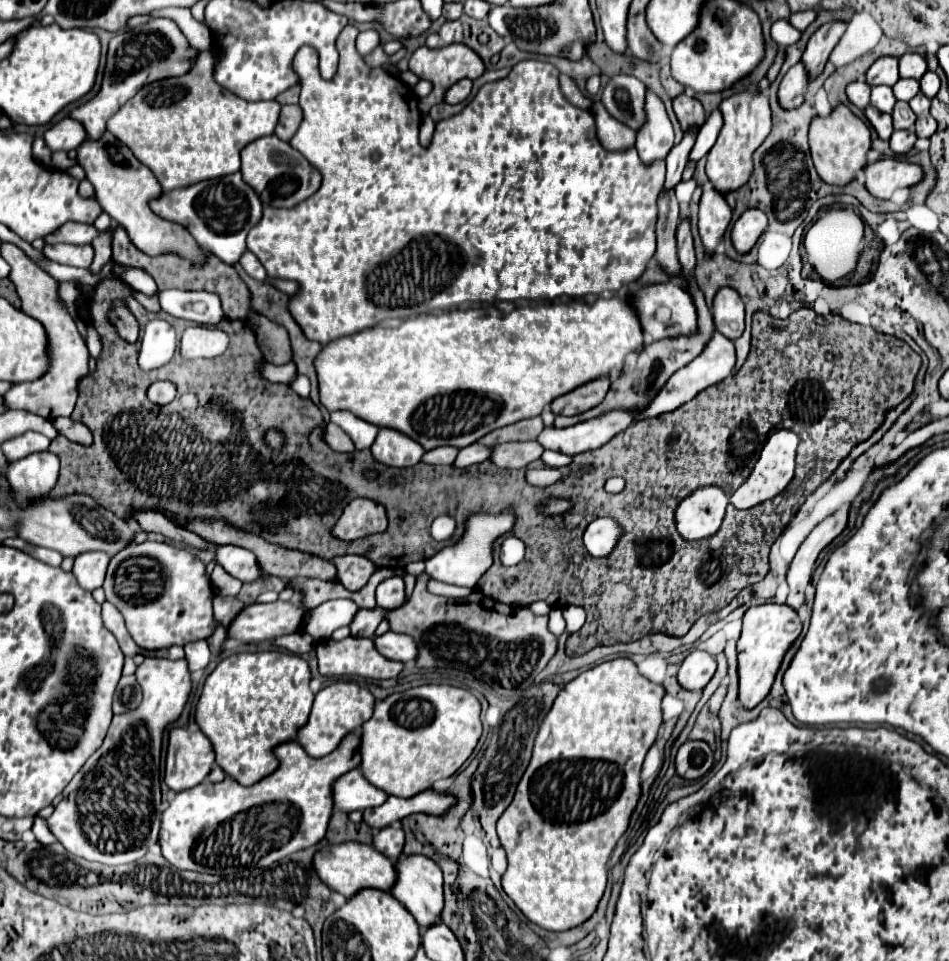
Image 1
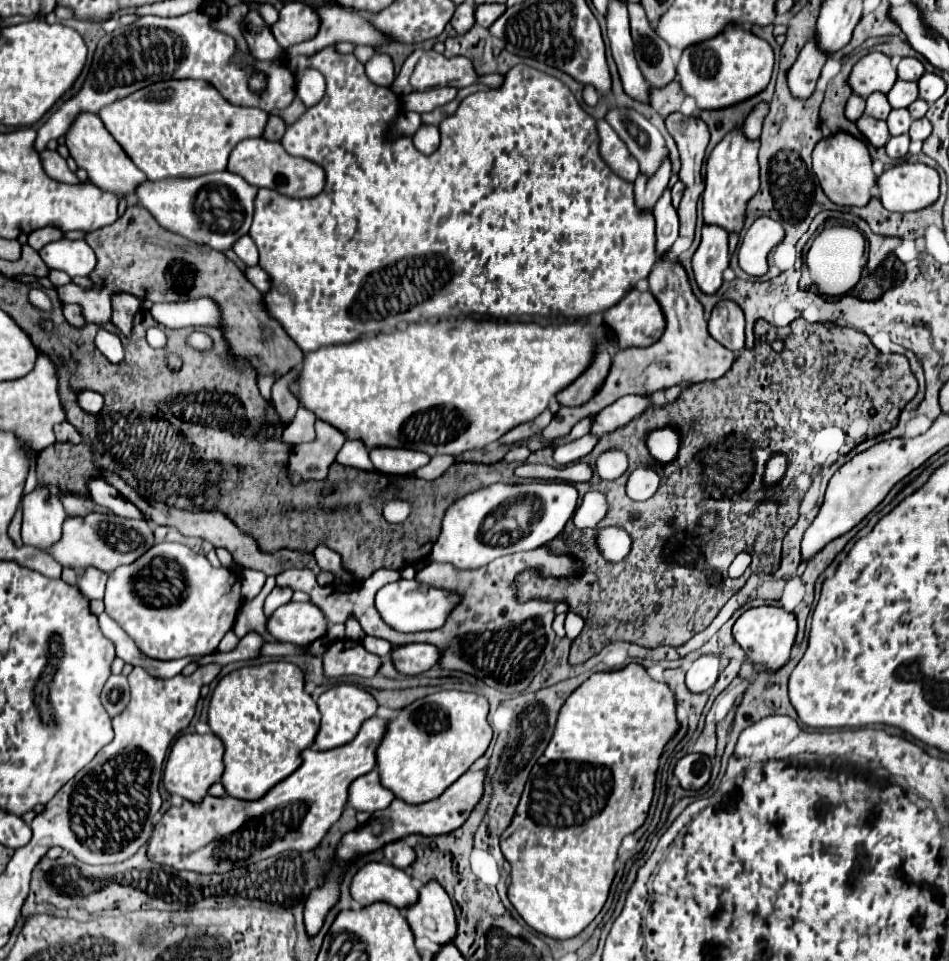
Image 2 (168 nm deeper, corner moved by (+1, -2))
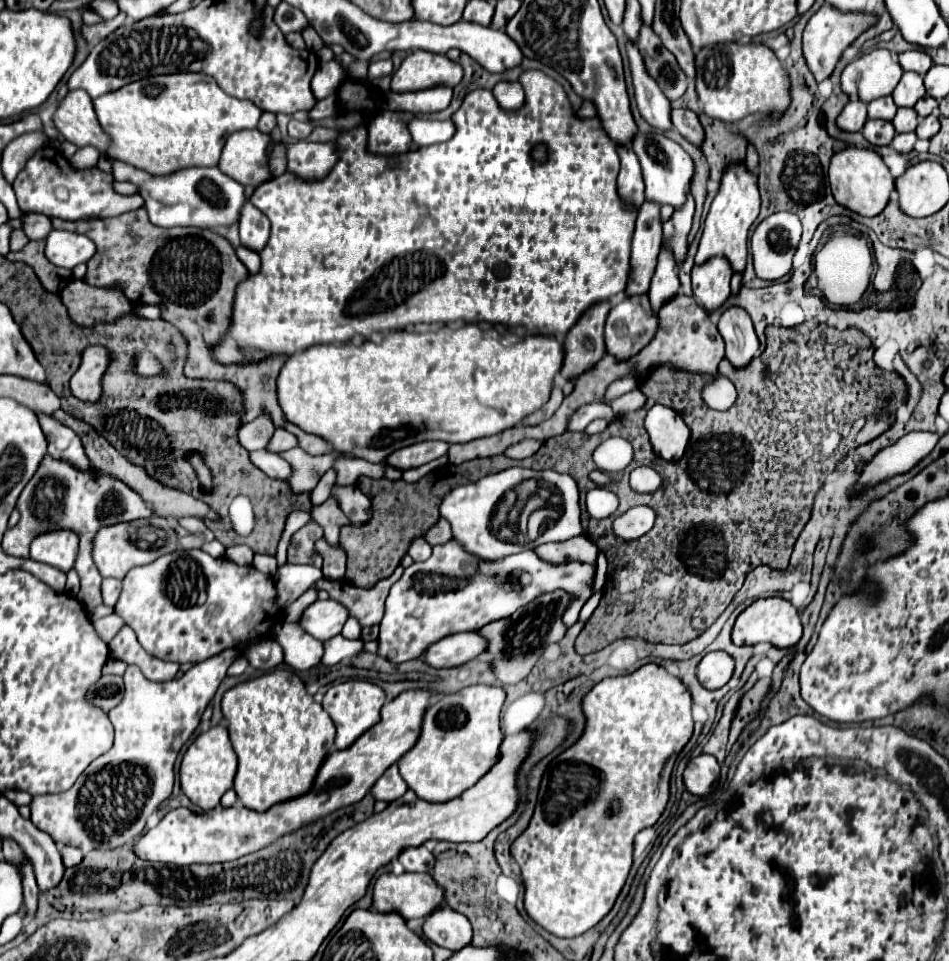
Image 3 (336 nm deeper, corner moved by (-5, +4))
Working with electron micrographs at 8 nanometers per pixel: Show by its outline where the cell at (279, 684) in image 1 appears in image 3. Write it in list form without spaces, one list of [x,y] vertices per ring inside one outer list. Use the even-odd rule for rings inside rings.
[[[273,669],[257,679],[231,687],[221,701],[223,717],[229,723],[229,737],[239,757],[235,793],[245,807],[265,811],[267,807],[303,795],[333,749],[335,725],[305,689],[301,677],[289,669]]]

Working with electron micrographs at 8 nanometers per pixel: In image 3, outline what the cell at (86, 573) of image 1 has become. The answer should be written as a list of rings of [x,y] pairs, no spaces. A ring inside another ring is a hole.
[[[113,577],[103,579],[103,583],[101,583],[101,595],[103,595],[103,603],[105,605],[113,607],[115,599],[119,597],[119,591],[121,591],[121,581],[119,579],[113,579]]]

